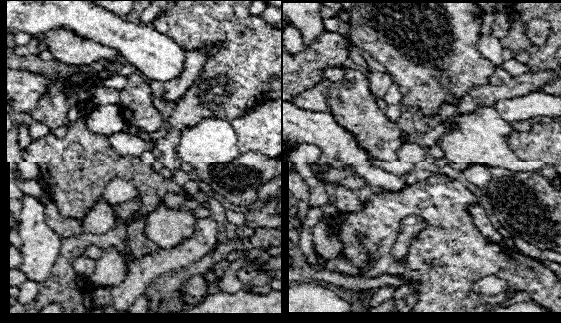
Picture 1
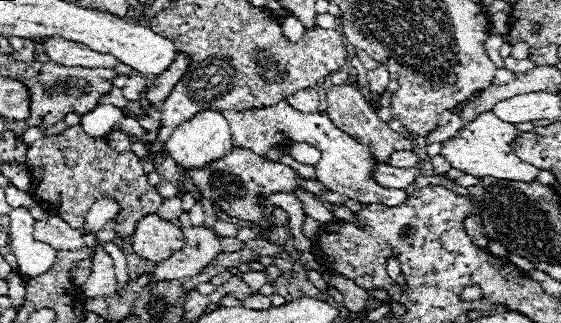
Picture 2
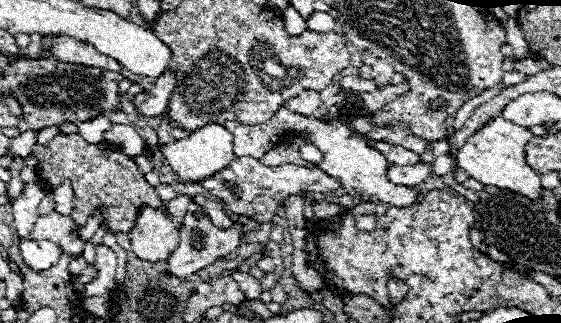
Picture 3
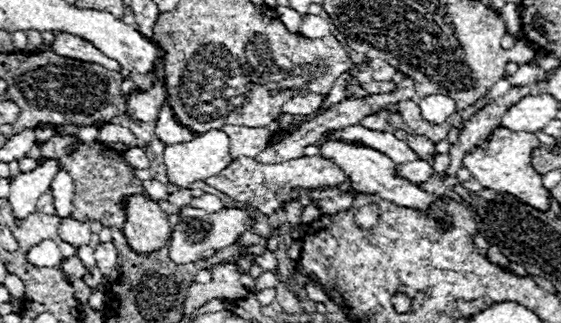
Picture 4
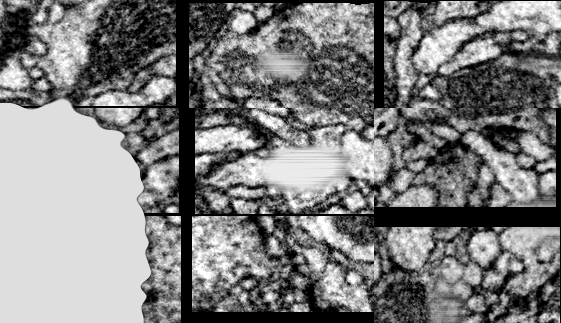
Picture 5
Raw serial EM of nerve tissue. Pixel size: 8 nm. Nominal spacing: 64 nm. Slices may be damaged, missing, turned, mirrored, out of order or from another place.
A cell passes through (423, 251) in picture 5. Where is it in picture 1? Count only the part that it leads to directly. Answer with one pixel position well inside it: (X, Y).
(168, 228)

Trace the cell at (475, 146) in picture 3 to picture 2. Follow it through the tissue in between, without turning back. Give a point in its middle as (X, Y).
(483, 149)

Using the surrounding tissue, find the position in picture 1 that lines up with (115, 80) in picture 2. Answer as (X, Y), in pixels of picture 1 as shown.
(121, 83)

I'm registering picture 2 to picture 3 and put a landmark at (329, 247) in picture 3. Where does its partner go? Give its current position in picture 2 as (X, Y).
(332, 248)

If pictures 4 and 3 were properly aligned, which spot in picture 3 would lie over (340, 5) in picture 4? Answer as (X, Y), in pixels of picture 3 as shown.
(345, 0)

